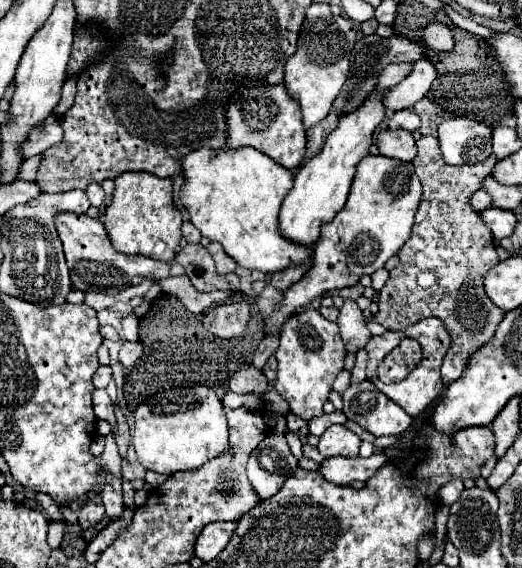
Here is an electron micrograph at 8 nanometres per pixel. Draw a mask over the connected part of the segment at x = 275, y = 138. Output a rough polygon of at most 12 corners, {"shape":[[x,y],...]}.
{"shape":[[283,84],[235,92],[227,144],[287,170],[305,156],[299,104]]}

